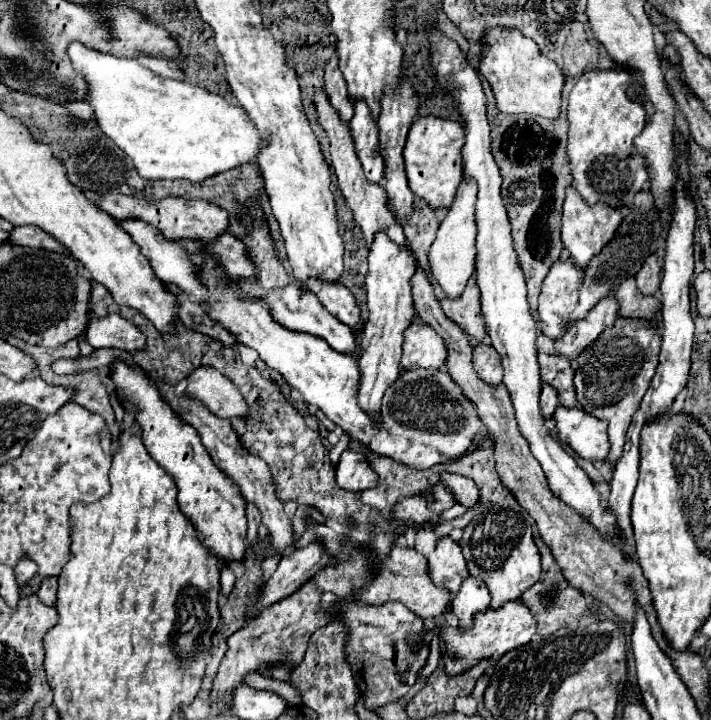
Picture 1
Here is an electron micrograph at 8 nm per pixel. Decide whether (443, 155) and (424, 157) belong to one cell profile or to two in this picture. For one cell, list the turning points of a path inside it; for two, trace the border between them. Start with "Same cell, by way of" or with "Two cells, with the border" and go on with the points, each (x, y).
Same cell, by way of (433, 157)

